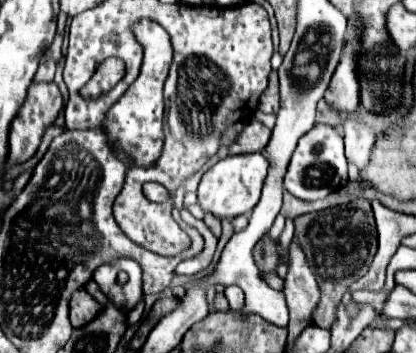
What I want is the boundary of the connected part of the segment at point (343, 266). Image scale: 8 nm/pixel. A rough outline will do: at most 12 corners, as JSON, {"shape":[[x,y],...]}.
{"shape":[[365,198],[301,214],[295,236],[321,288],[313,324],[331,328],[365,276],[377,228]]}

